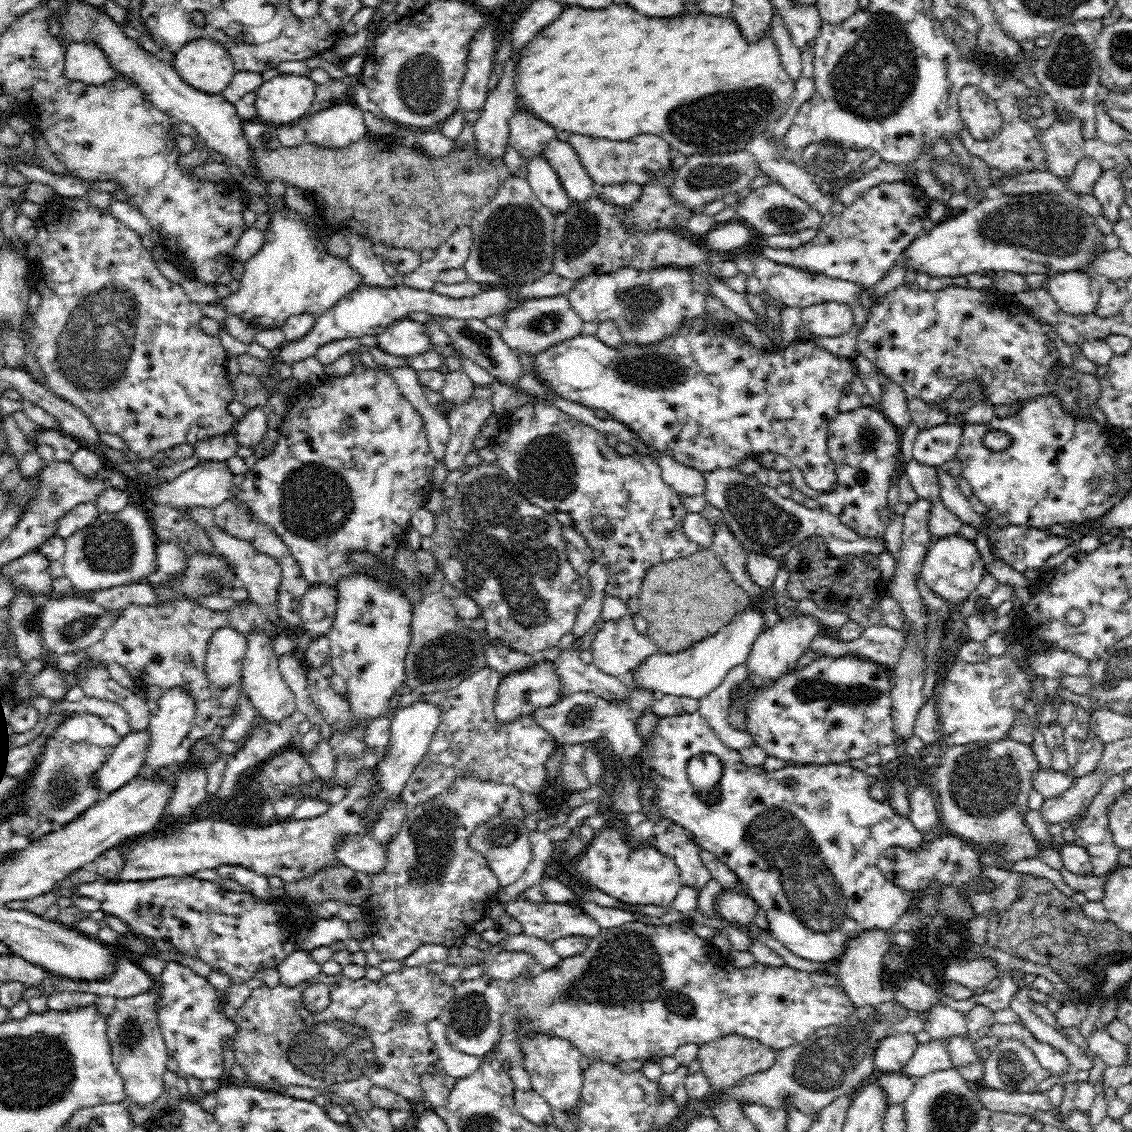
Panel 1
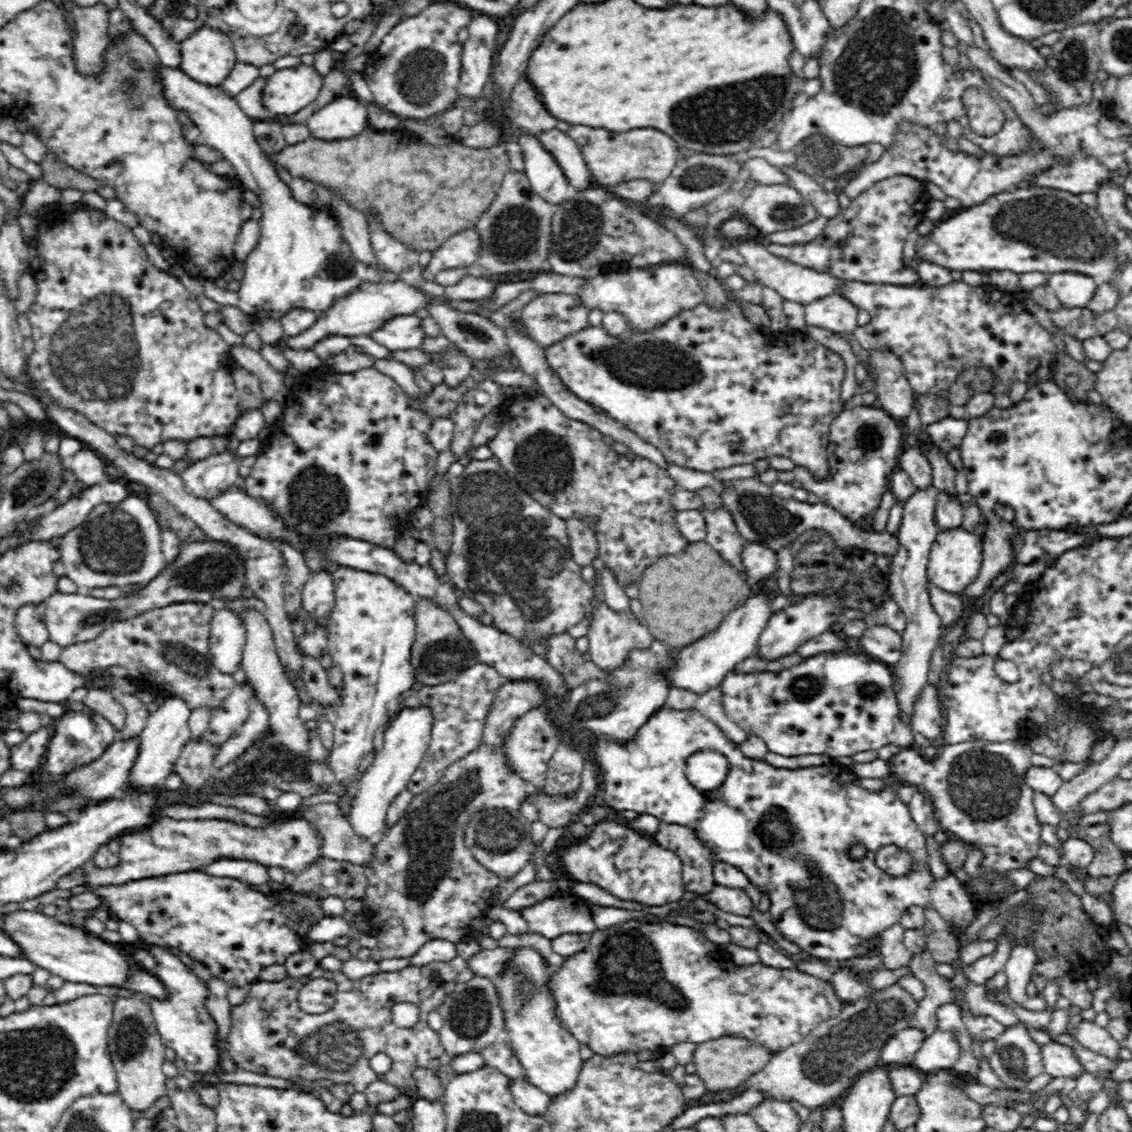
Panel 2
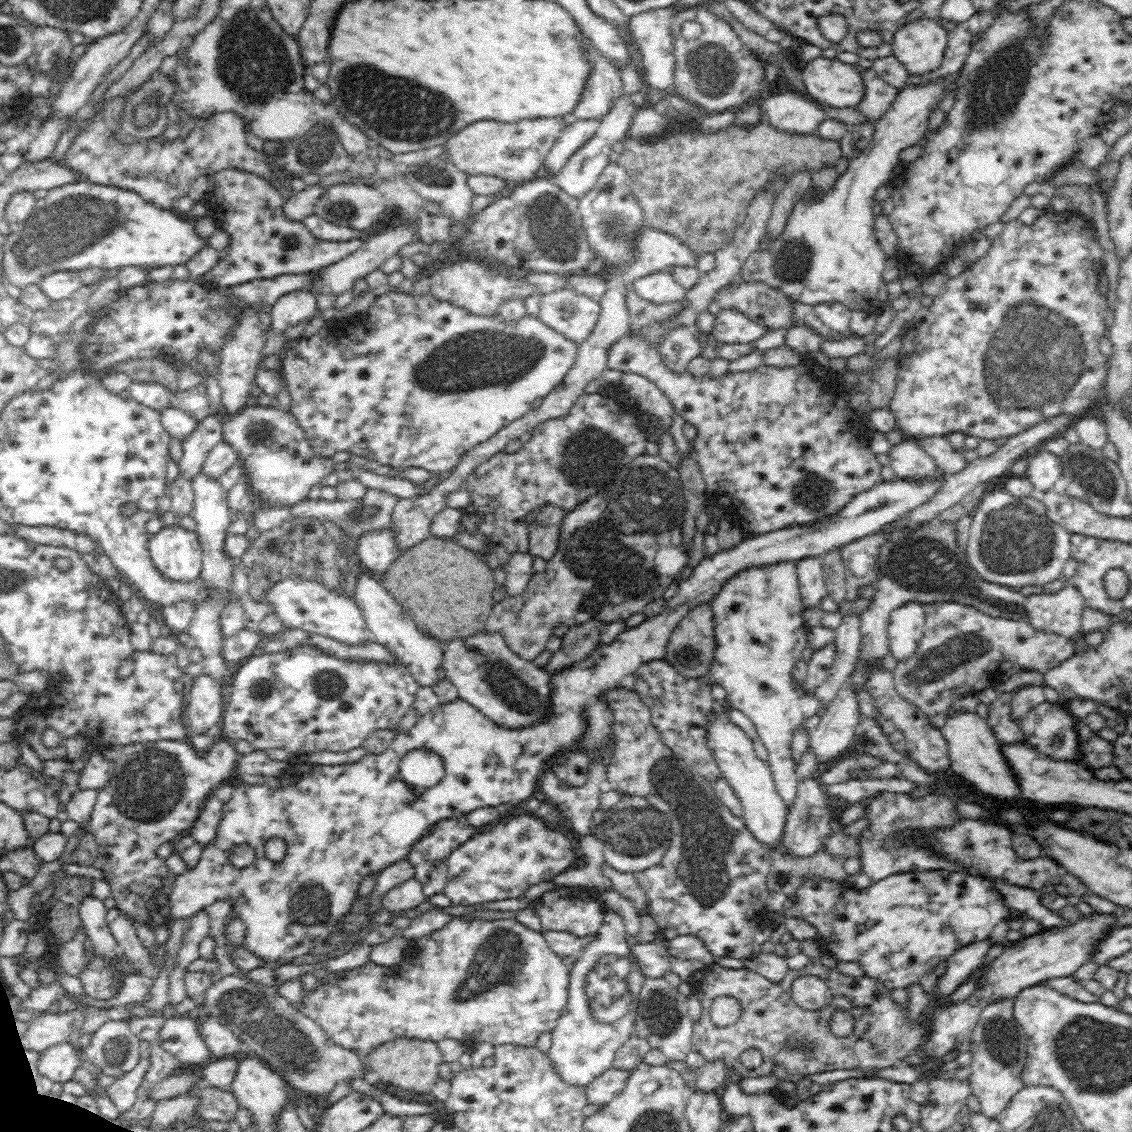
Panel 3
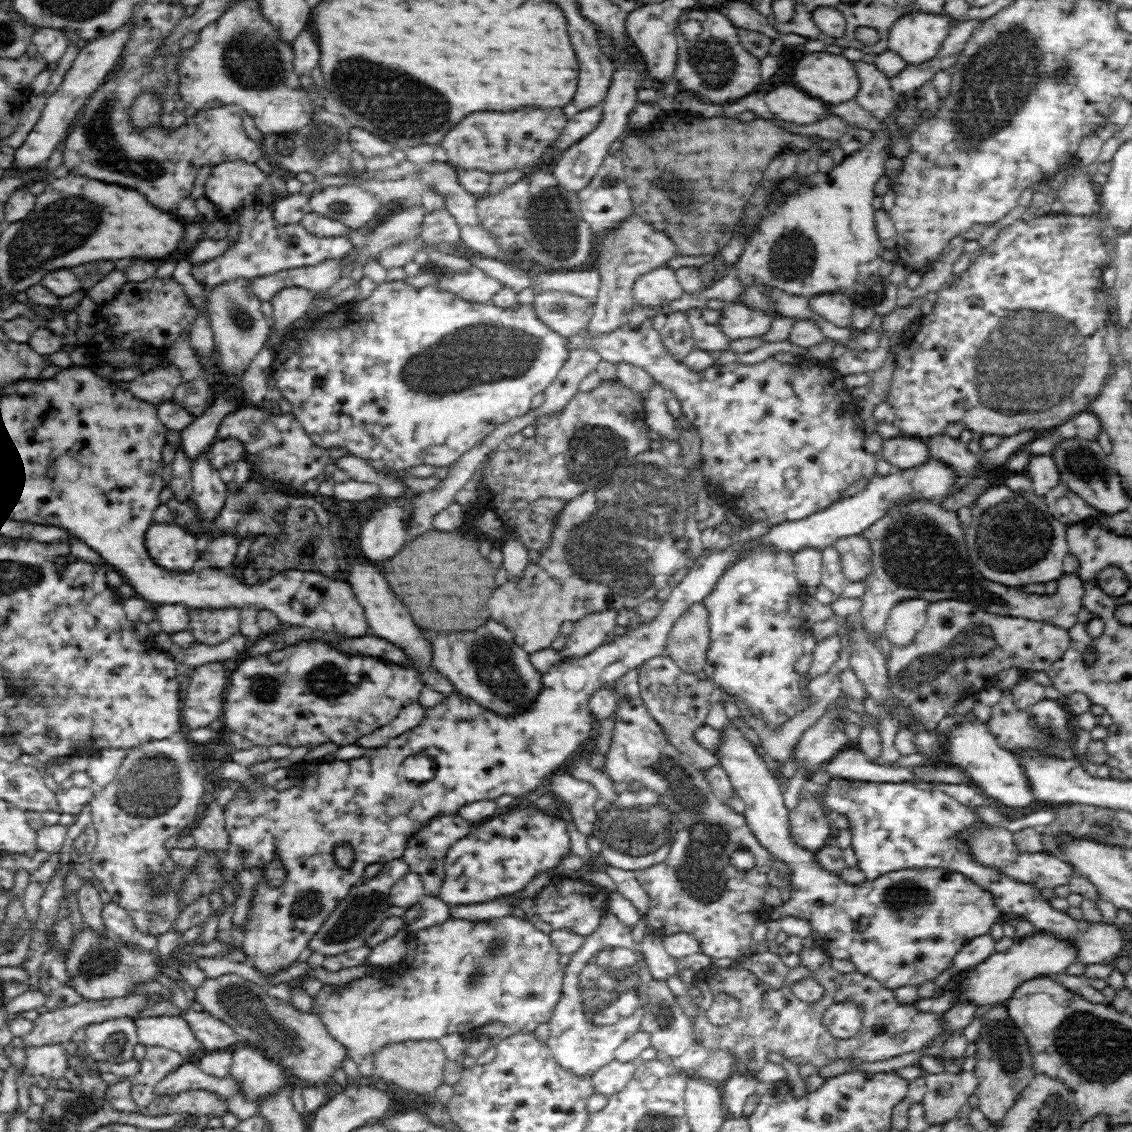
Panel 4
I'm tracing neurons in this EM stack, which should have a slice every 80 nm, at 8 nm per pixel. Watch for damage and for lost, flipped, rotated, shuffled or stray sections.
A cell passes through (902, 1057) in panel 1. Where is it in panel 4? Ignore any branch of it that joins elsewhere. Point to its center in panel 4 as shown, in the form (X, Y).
(214, 1035)

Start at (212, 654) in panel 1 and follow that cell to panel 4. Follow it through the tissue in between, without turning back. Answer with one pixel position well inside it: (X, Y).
(905, 622)

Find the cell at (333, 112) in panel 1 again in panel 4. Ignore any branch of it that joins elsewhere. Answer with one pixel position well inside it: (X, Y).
(788, 104)

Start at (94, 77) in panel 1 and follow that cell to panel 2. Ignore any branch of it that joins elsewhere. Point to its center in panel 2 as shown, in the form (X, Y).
(92, 37)

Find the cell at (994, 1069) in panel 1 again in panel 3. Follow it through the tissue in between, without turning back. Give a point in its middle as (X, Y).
(114, 1049)

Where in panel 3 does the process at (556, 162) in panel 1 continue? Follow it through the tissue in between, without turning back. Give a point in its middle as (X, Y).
(571, 138)

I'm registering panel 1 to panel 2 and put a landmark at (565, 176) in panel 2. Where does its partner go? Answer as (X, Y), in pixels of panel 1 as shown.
(565, 176)

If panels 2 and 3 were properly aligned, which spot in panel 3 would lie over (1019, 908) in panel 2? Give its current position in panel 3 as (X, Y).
(112, 908)

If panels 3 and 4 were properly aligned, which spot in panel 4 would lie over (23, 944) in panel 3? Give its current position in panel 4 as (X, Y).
(23, 944)

